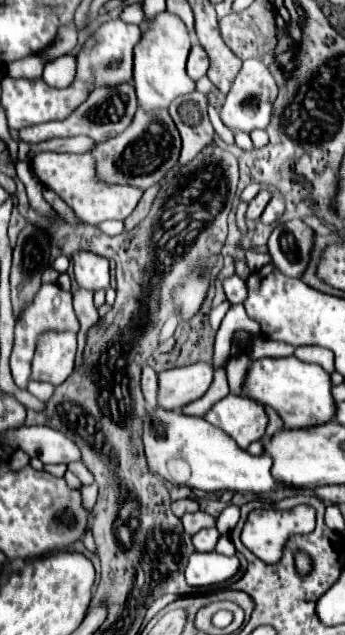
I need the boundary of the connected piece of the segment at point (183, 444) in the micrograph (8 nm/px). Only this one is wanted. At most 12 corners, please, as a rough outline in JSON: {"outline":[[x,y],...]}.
{"outline":[[182,412],[142,438],[150,468],[204,492],[278,490],[272,458]]}

